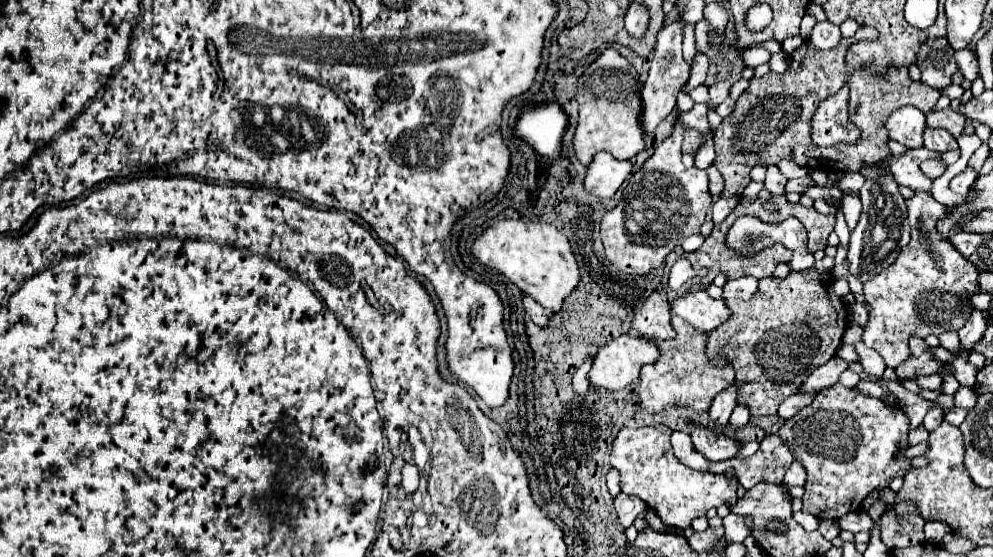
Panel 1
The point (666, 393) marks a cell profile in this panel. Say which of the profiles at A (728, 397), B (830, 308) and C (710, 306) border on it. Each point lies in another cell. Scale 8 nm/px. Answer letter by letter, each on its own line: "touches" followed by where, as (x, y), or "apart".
A: touches (717, 394)
B: touches (705, 344)
C: touches (689, 323)

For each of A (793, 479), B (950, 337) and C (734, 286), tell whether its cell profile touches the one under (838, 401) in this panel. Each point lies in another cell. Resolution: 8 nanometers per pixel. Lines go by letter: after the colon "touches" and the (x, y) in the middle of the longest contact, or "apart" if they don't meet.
A: touches (805, 470)
B: apart
C: apart

